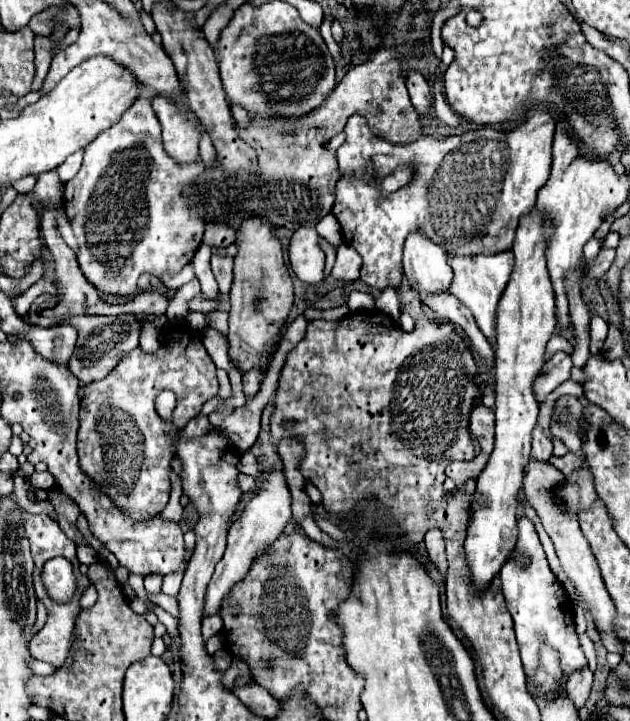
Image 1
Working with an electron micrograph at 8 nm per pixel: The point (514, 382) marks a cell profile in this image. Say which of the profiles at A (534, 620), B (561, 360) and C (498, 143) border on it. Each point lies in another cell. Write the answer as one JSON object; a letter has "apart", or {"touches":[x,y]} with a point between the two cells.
{"A":{"touches":[517,535]},"B":{"touches":[536,380]},"C":{"touches":[517,227]}}

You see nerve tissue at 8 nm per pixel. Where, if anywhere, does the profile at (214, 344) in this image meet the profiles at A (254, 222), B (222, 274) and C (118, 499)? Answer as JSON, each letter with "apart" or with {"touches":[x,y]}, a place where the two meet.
{"A":{"touches":[228,349]},"B":"apart","C":{"touches":[207,351]}}

